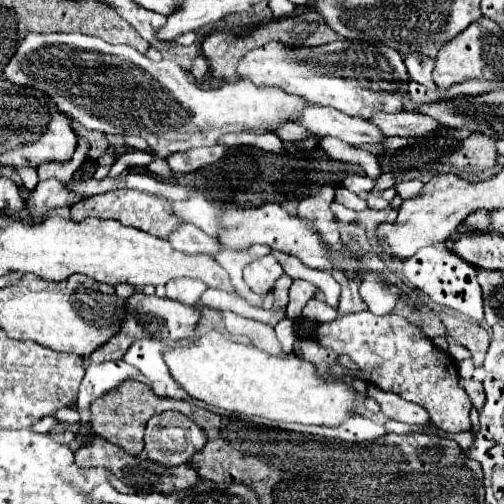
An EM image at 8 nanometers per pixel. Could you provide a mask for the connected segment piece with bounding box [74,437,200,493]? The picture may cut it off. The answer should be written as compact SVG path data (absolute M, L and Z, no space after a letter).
M94 437L92 443L80 447L76 451L76 465L78 467L104 467L108 471L112 471L124 485L132 487L136 493L152 493L152 491L160 491L160 493L172 493L172 491L180 491L180 489L190 489L192 485L196 485L200 481L198 473L190 467L190 465L178 465L178 467L162 467L160 463L154 463L150 459L140 459L140 457L132 457L128 455L124 449L120 449L118 445L108 443L102 437Z

